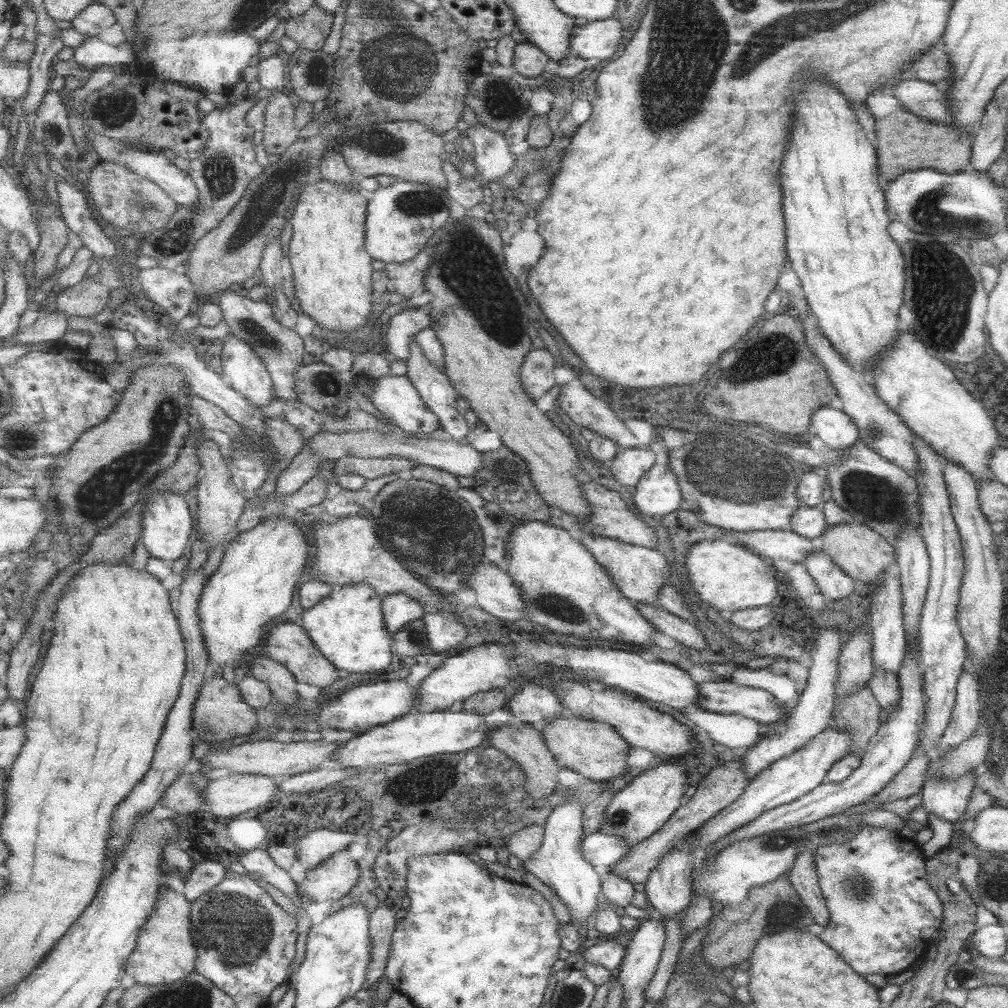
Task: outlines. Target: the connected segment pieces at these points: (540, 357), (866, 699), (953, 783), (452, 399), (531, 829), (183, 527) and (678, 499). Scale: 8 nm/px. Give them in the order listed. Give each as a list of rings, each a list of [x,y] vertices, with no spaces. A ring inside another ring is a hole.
[[[533,350],[523,364],[523,388],[531,400],[541,400],[553,386],[557,386],[555,378],[555,356],[547,350]]]
[[[867,686],[835,702],[835,710],[829,718],[829,728],[843,730],[853,736],[849,756],[861,756],[869,740],[879,730],[883,720],[883,710],[871,696]]]
[[[975,770],[959,776],[957,780],[937,780],[931,778],[923,782],[921,788],[921,806],[927,814],[935,814],[935,818],[941,818],[951,824],[959,824],[961,816],[967,810],[971,790],[975,784]]]
[[[415,336],[415,340],[413,340],[413,344],[411,344],[411,358],[407,360],[407,376],[409,376],[409,378],[413,380],[413,384],[417,386],[417,392],[419,392],[419,396],[421,396],[421,400],[427,404],[427,408],[439,418],[439,422],[441,422],[445,434],[451,436],[451,440],[465,442],[467,434],[473,432],[473,430],[469,430],[469,424],[467,424],[467,420],[465,420],[465,416],[459,414],[457,408],[455,408],[455,402],[457,402],[457,398],[459,398],[457,388],[453,386],[451,378],[449,378],[443,370],[439,370],[439,368],[423,354],[423,348],[417,344],[417,336]]]
[[[541,824],[527,826],[527,828],[523,828],[523,830],[519,830],[519,832],[515,832],[511,836],[511,842],[509,842],[507,850],[521,860],[521,868],[517,868],[513,872],[513,876],[509,878],[509,882],[511,880],[517,880],[517,884],[519,882],[527,882],[525,876],[529,872],[525,868],[525,860],[529,860],[543,846],[543,842],[545,842],[545,826],[541,826]]]
[[[151,488],[145,490],[147,496],[151,496],[149,506],[145,508],[145,520],[143,520],[143,532],[139,544],[145,544],[147,550],[151,550],[151,558],[159,560],[179,560],[191,540],[191,534],[195,530],[195,518],[189,510],[189,504],[185,502],[183,494],[173,492],[153,492]]]
[[[665,460],[657,462],[631,490],[631,504],[643,516],[667,516],[683,504],[683,490],[679,478],[671,472]]]

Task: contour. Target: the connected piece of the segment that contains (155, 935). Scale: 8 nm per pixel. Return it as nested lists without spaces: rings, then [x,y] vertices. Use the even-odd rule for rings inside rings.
[[[165,888],[165,892],[159,894],[155,912],[151,914],[151,920],[145,922],[135,952],[131,952],[131,958],[127,960],[127,974],[135,978],[135,984],[167,986],[183,982],[195,972],[199,952],[191,930],[191,908],[193,904],[185,898],[185,894],[177,894],[171,888]]]

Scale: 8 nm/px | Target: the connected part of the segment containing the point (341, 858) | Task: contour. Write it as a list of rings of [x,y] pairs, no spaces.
[[[343,850],[329,858],[319,868],[305,874],[305,880],[297,884],[299,896],[307,902],[331,902],[343,900],[359,884],[359,862],[355,862],[349,850]]]

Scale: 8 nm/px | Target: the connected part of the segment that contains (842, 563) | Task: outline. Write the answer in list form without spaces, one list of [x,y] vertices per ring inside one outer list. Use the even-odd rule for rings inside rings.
[[[851,522],[851,524],[829,526],[817,544],[819,544],[819,550],[823,554],[827,554],[845,574],[849,574],[855,580],[865,582],[867,590],[869,590],[871,582],[875,582],[881,576],[881,572],[885,572],[889,568],[889,564],[895,562],[895,548],[889,546],[883,536],[879,536],[875,530],[871,530],[865,524]]]

